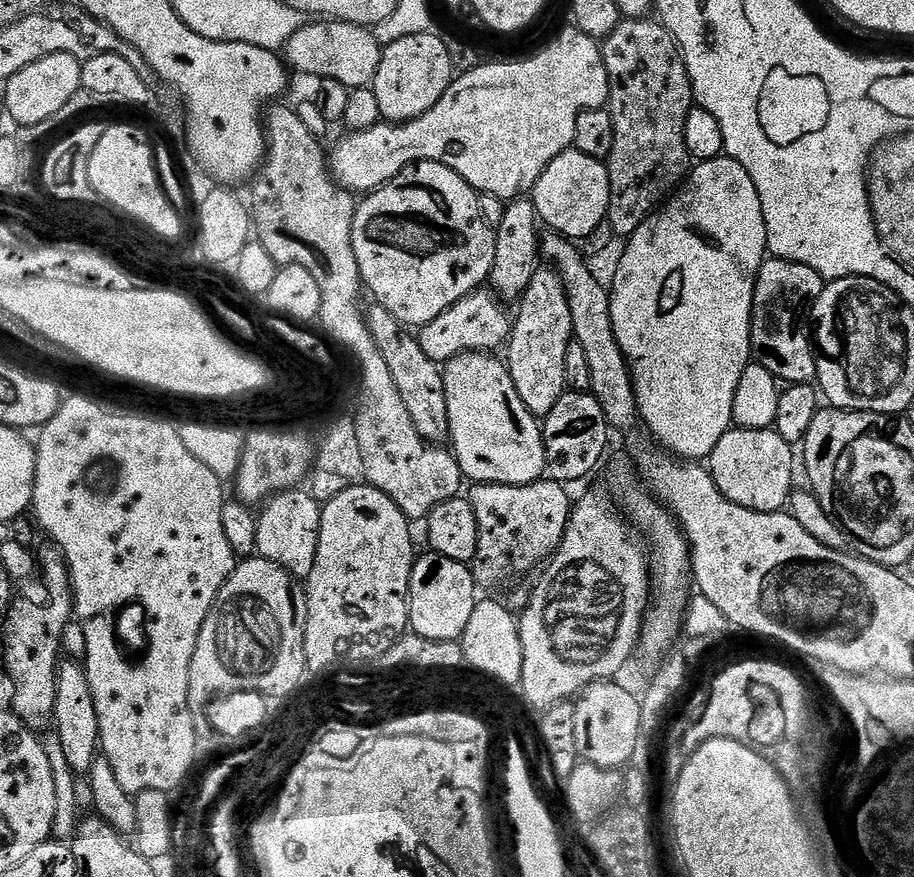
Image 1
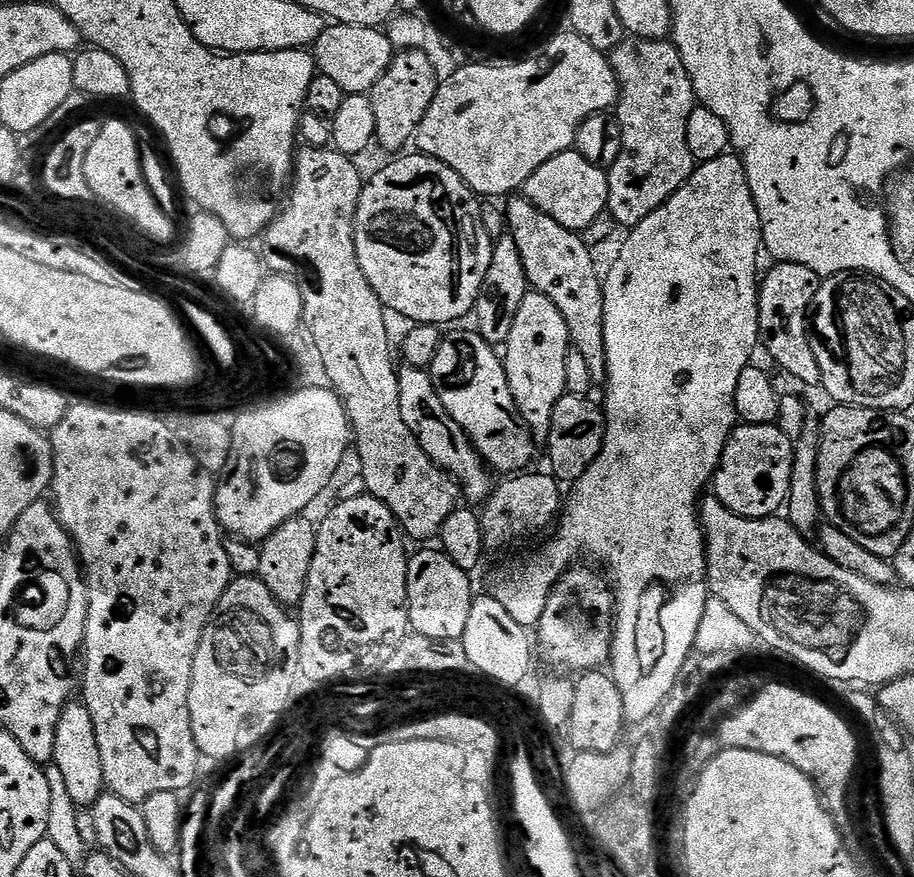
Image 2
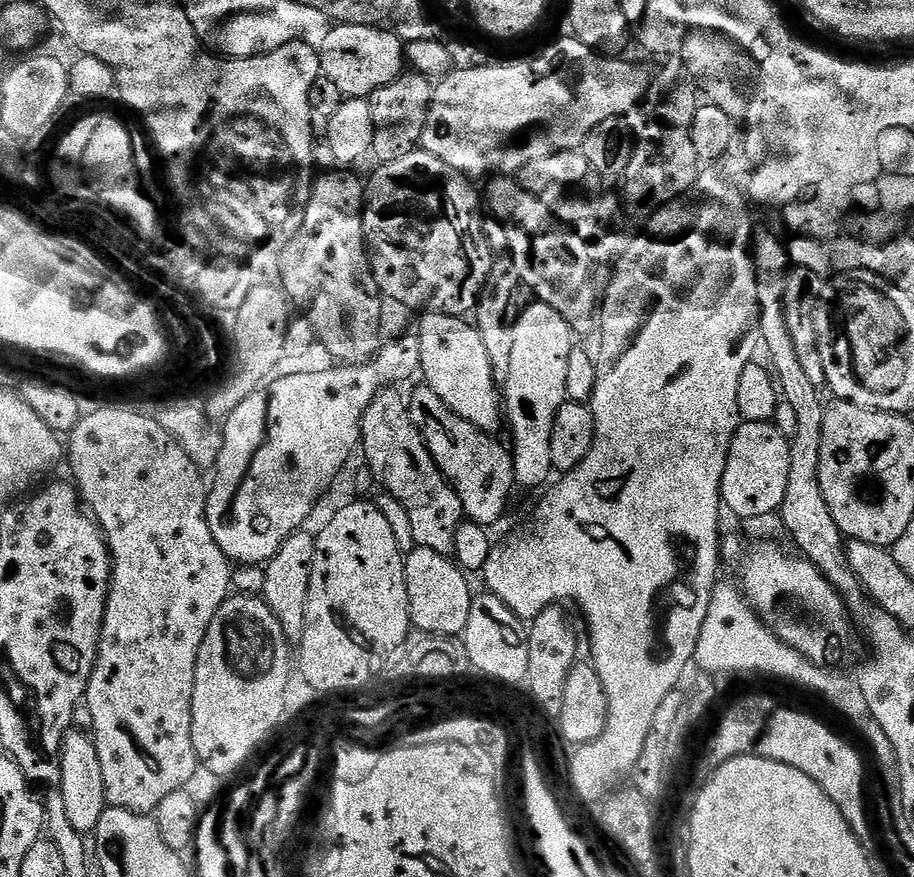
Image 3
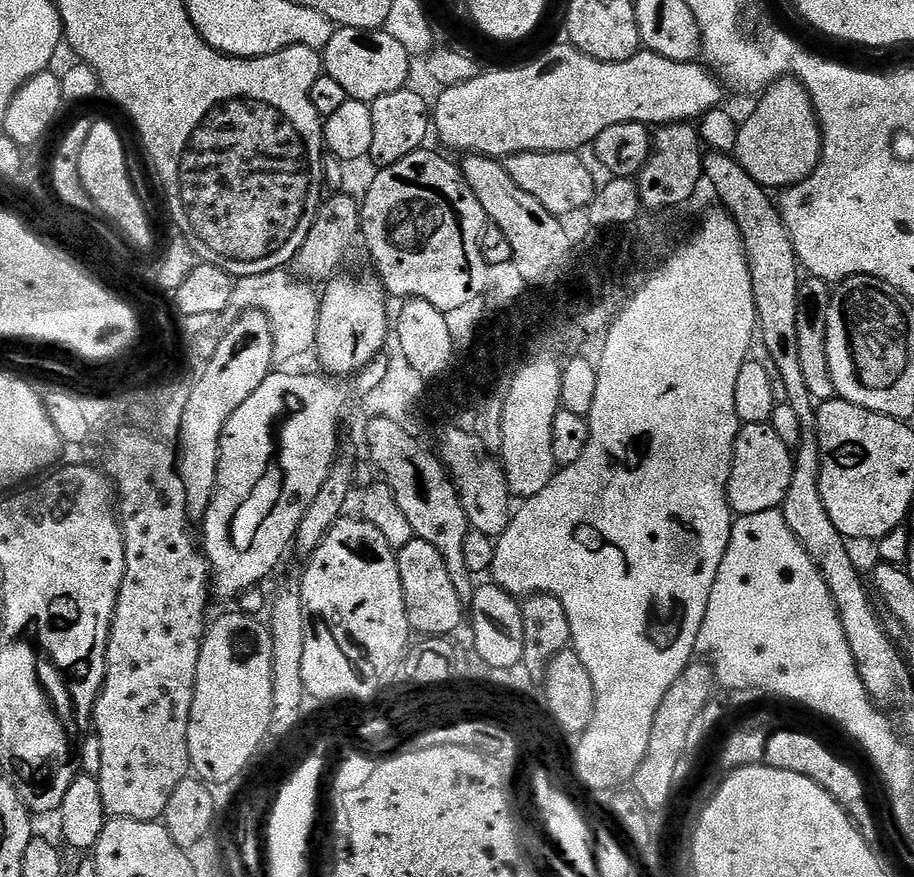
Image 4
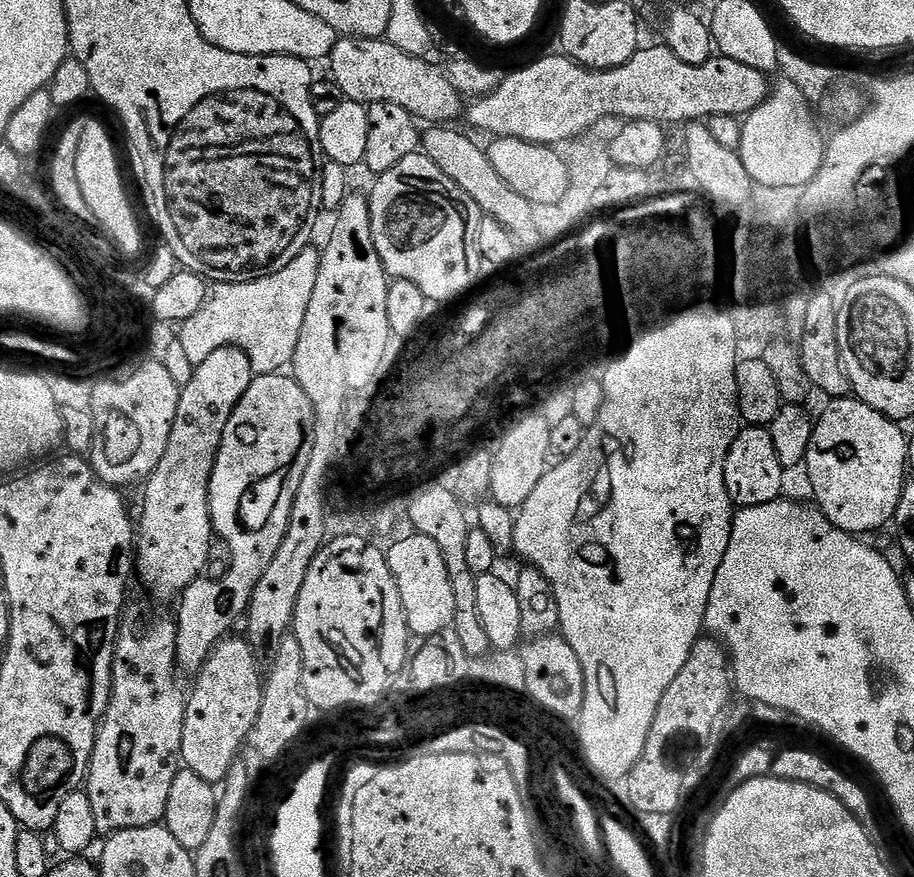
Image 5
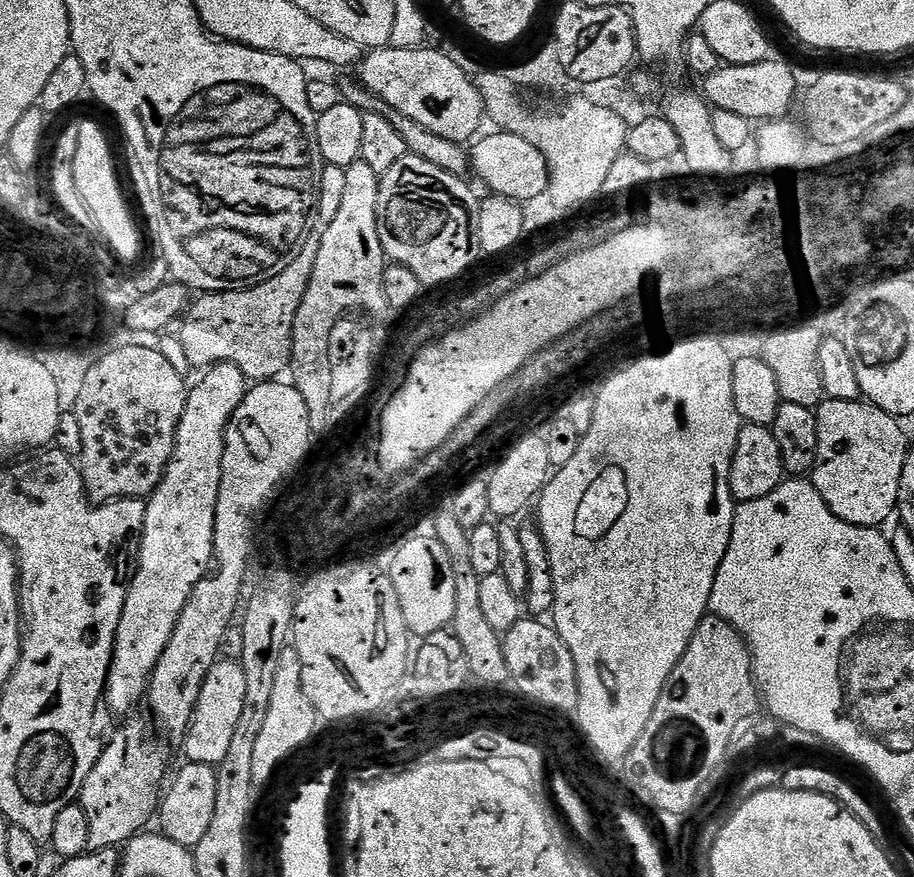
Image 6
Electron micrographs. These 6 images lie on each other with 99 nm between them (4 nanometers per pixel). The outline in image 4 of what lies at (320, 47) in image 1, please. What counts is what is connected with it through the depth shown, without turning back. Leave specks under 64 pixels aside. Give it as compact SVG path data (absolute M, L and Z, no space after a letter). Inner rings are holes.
M337 27L330 42L322 50L322 68L330 78L336 79L349 98L371 102L405 87L408 80L410 57L390 34L383 30Z

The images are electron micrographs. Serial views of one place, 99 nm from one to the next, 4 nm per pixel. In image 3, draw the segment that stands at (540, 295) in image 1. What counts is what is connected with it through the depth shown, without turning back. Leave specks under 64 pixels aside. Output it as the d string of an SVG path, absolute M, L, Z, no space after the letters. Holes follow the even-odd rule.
M532 302L526 308L516 319L510 376L502 385L502 412L507 427L508 424L512 427L510 451L517 485L521 489L543 489L554 476L550 458L551 435L554 433L555 416L568 400L566 369L574 347L574 333L554 306Z

